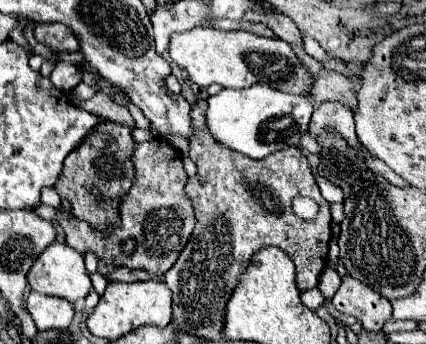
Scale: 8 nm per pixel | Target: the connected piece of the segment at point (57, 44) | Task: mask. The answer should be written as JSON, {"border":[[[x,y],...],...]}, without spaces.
{"border":[[[51,23],[51,25],[35,25],[33,35],[39,43],[47,45],[53,51],[77,51],[79,43],[73,31],[61,23]]]}

